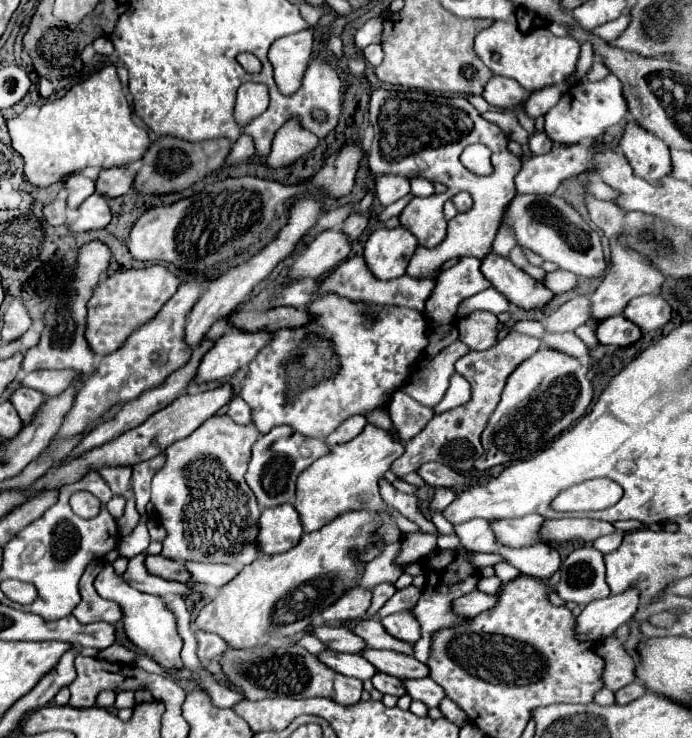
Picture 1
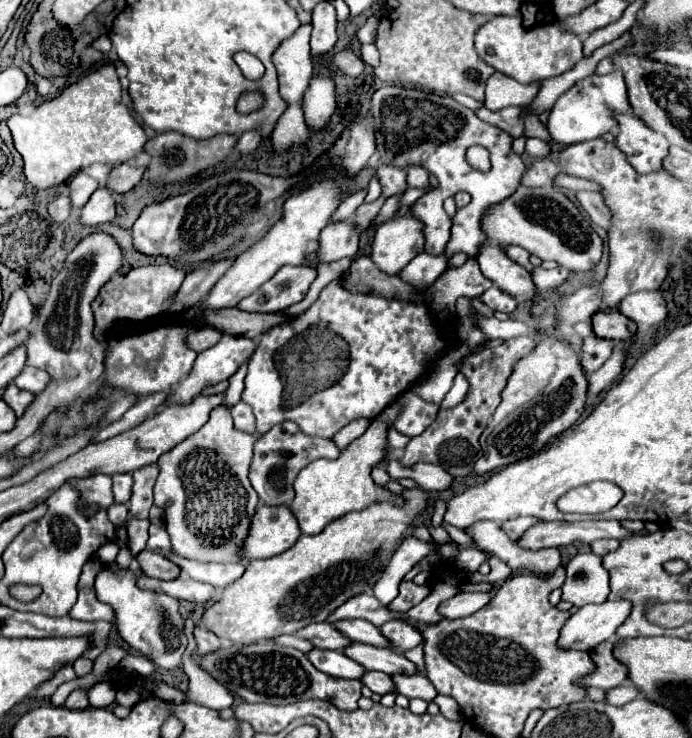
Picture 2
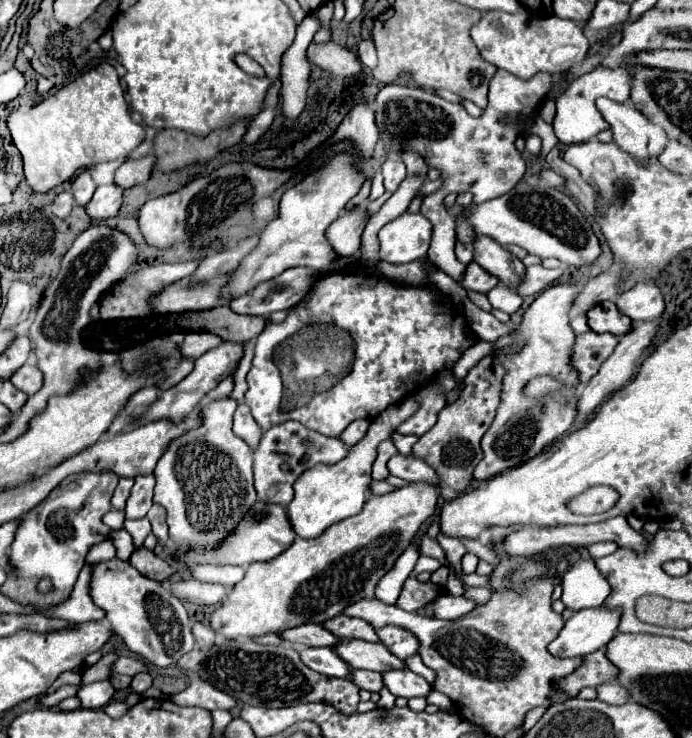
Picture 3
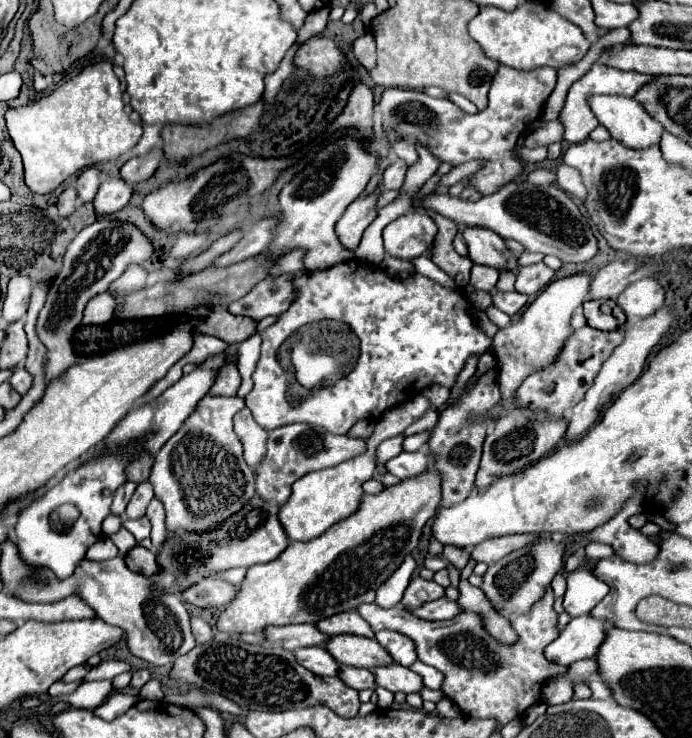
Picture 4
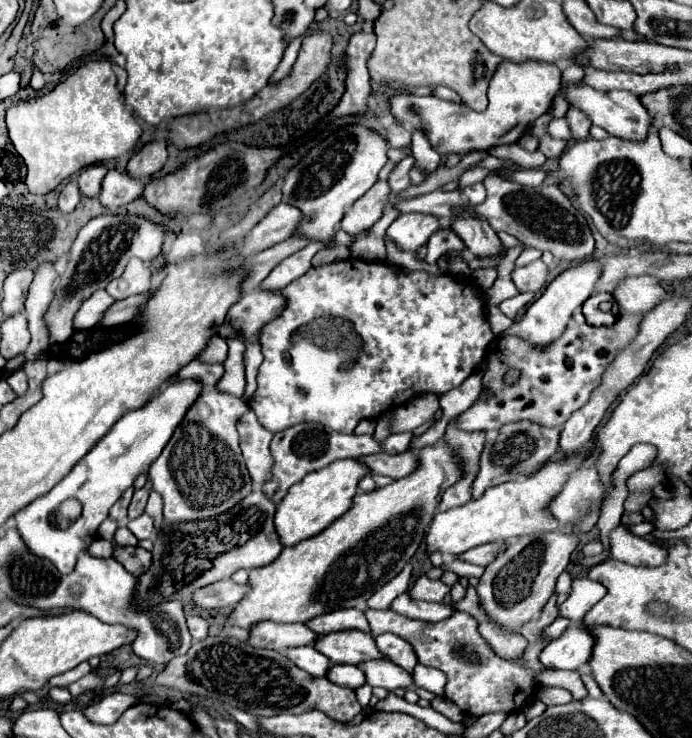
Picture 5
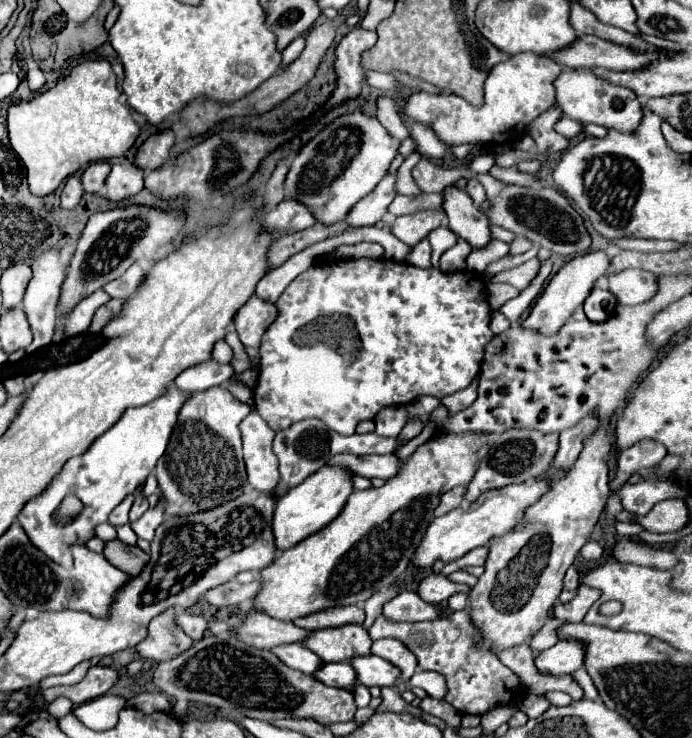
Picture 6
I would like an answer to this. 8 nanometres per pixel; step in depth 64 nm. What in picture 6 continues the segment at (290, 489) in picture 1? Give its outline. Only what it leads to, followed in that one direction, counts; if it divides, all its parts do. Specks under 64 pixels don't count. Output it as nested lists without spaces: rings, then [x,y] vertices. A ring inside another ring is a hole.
[[[300,420],[292,426],[288,426],[286,430],[280,430],[276,432],[276,438],[274,438],[274,454],[278,456],[280,460],[280,484],[276,488],[276,494],[284,494],[288,488],[300,484],[302,480],[306,480],[310,474],[314,474],[316,470],[320,470],[334,454],[344,454],[344,452],[350,452],[350,454],[394,454],[400,446],[404,446],[404,442],[394,436],[394,438],[382,438],[382,436],[376,436],[376,432],[372,434],[352,434],[352,436],[342,436],[334,430],[330,430],[322,420]]]

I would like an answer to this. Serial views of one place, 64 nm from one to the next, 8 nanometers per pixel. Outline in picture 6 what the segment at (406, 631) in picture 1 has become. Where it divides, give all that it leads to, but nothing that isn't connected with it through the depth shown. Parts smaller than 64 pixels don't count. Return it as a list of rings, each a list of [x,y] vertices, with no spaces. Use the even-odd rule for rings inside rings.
[[[384,638],[384,640],[376,640],[372,644],[372,654],[388,660],[390,664],[394,664],[396,668],[400,668],[400,680],[406,682],[410,680],[410,676],[416,670],[416,656],[398,640],[394,638]]]

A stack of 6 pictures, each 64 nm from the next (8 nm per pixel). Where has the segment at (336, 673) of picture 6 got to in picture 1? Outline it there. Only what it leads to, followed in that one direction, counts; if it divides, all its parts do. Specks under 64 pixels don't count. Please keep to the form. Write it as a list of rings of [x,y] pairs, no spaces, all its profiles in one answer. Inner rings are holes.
[[[376,672],[376,674],[372,676],[372,686],[374,686],[378,692],[382,692],[382,694],[392,694],[392,696],[402,696],[402,694],[406,694],[406,690],[404,690],[404,686],[400,684],[398,678],[392,678],[392,676],[382,674],[382,672]]]

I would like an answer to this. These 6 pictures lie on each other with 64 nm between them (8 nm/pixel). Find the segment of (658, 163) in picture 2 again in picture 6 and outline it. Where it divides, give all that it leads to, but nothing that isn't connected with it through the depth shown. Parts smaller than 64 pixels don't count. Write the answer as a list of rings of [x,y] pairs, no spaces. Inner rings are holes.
[[[586,68],[586,70],[562,70],[560,76],[554,80],[554,88],[556,88],[556,102],[562,108],[562,112],[568,118],[580,120],[584,124],[602,124],[606,128],[616,128],[616,130],[634,130],[642,118],[642,106],[638,96],[624,86],[618,84],[608,84],[608,80],[604,80],[598,70],[594,68]]]

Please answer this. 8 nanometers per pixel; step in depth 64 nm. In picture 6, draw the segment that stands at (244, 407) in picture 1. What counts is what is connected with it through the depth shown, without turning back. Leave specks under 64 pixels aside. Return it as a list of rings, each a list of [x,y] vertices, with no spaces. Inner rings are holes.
[[[250,412],[242,424],[242,442],[244,442],[244,464],[248,472],[248,482],[252,488],[274,496],[276,484],[280,484],[278,460],[272,452],[274,430],[264,424],[264,418],[258,412]]]

